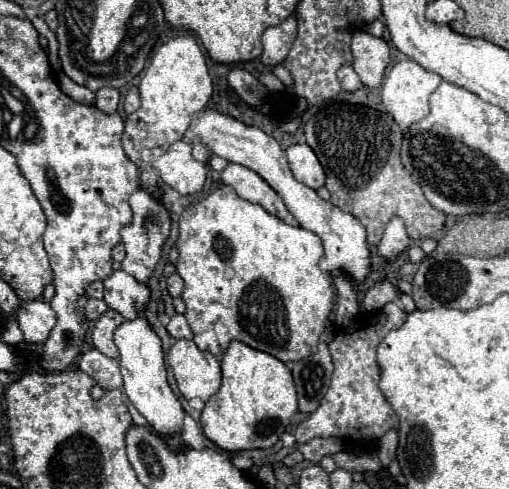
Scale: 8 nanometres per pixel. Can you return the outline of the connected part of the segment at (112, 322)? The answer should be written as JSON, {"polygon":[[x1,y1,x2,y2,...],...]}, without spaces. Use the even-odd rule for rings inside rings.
{"polygon":[[110,309,108,313,104,313,104,315,96,321,96,325,94,325,94,329,92,329,92,343,94,343,94,347,96,347,100,353,104,353,106,357,118,359,118,349,116,349,112,337,114,337,114,329,116,329,118,325,122,325,122,321,124,321,124,317,122,317,118,311]]}

